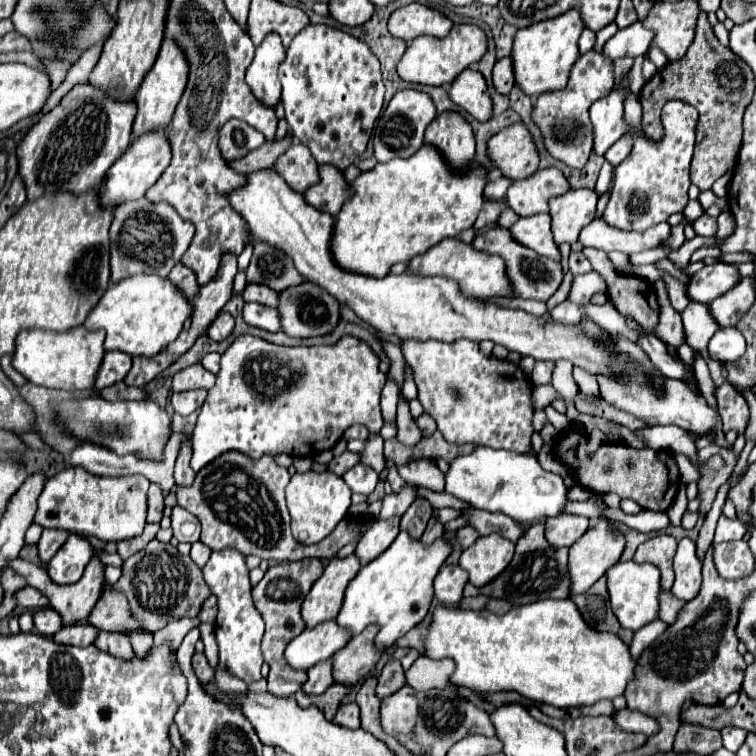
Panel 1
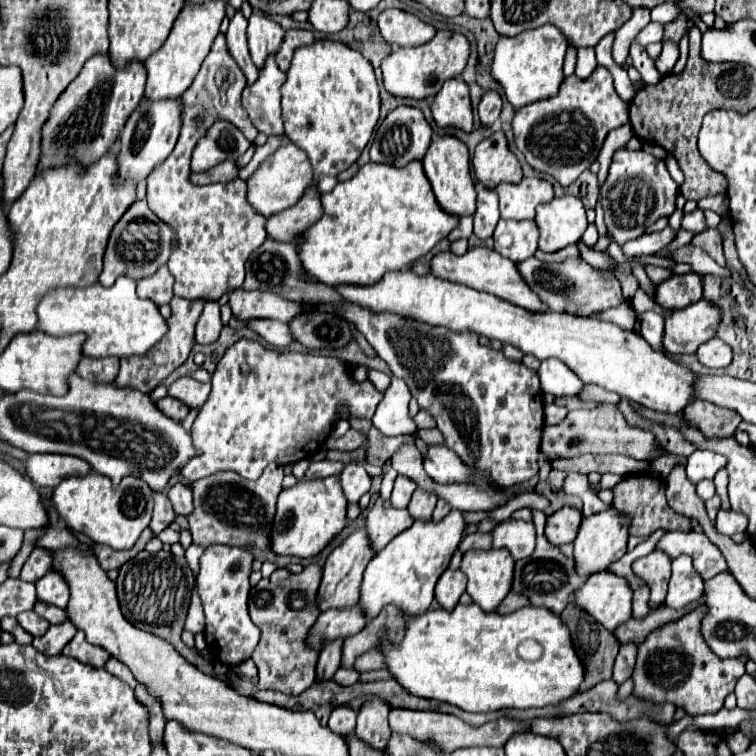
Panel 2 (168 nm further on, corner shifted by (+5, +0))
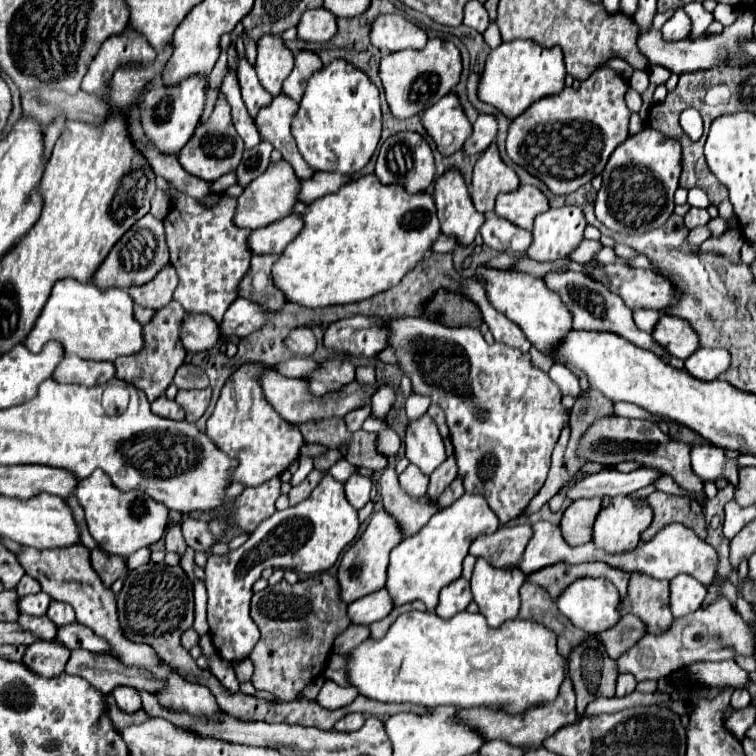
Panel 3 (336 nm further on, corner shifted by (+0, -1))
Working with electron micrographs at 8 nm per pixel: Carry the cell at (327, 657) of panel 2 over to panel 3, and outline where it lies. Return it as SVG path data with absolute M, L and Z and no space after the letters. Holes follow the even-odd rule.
M350 624L348 630L344 630L336 640L334 640L334 652L336 654L350 654L358 644L362 644L370 636L368 626L356 626Z

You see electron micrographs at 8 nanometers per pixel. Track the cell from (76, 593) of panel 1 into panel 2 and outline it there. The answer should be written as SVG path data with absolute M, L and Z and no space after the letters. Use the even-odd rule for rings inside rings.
M65 623L65 627L49 627L47 633L43 637L35 637L33 639L33 647L37 651L41 651L43 655L61 655L63 647L73 639L73 635L77 633L77 629L73 627L73 623Z

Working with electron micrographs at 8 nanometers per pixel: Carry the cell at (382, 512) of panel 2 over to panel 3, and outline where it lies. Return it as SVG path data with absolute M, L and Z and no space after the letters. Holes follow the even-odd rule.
M392 466L386 468L380 476L380 494L382 494L384 510L390 516L394 516L394 520L402 528L404 536L416 534L424 524L428 524L432 514L438 510L436 502L430 502L426 496L424 496L424 500L410 498L400 488L398 474Z

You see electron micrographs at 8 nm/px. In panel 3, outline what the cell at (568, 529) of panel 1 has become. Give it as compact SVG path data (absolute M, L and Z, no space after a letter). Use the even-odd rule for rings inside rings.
M580 498L574 500L562 514L560 532L570 546L580 546L590 542L592 524L600 512L600 498Z

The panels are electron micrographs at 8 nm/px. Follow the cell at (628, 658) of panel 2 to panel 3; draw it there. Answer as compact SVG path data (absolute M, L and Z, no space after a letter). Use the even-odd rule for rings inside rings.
M620 674L618 676L618 682L616 682L616 696L624 696L624 694L630 694L636 686L636 680L634 676L630 674Z

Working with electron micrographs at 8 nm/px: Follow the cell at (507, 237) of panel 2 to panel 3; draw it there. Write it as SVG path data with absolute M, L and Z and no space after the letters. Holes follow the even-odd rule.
M490 214L480 228L484 244L498 252L526 252L532 244L532 232L522 230L496 214Z

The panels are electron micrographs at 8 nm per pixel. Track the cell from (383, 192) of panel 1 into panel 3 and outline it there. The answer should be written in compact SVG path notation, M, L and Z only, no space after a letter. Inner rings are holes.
M376 174L360 176L338 192L314 200L302 218L302 232L286 246L280 260L274 264L274 284L288 300L310 308L360 302L396 286L402 276L430 252L434 240L440 236L436 204L430 192L410 194L402 184L382 184Z

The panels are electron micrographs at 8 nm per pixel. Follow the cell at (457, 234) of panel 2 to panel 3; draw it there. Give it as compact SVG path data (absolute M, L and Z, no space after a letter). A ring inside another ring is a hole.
M440 236L434 242L432 252L454 252L456 246L458 246L458 240L454 240L454 236Z

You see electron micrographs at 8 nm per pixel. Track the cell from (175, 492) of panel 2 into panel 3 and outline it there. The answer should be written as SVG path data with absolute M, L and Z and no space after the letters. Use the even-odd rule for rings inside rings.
M182 516L182 532L184 532L184 540L190 548L194 550L202 550L208 552L208 548L214 544L212 534L208 530L208 524L202 520L194 520L190 516Z

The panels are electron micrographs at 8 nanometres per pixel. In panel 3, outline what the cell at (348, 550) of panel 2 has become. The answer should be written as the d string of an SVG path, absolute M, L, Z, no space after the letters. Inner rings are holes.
M378 510L366 532L356 540L356 544L352 544L340 564L338 564L338 584L340 584L340 596L342 596L342 602L350 604L366 594L372 594L380 588L384 588L386 584L386 568L388 568L388 554L390 550L402 540L402 532L398 528L398 524L384 512L384 510Z

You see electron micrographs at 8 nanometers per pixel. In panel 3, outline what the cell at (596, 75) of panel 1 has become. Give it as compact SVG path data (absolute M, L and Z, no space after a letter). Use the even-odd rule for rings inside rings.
M596 70L580 82L580 88L564 88L560 94L534 102L508 130L506 152L554 194L572 194L600 174L618 144L628 138L630 110L624 102L628 82L614 70Z

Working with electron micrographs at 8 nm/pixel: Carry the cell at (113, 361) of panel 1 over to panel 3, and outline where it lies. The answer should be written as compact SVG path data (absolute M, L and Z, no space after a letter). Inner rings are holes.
M66 356L54 372L58 382L72 382L82 386L106 384L116 376L114 362L108 360L82 360L78 356Z

